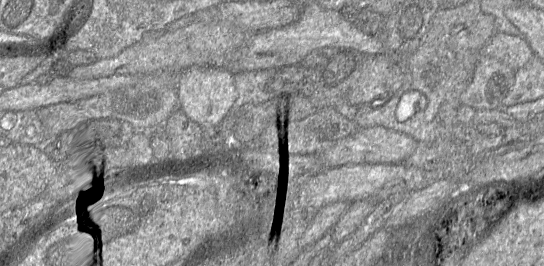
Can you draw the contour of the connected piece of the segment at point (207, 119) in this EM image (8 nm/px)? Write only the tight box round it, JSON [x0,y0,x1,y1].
[176,67,237,128]

